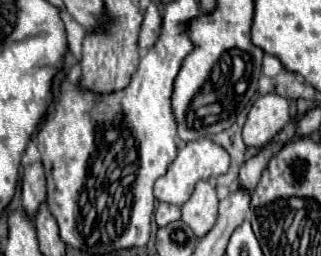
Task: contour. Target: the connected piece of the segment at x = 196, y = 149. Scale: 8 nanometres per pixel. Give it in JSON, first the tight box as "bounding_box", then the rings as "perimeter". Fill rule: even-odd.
{"bounding_box":[155,139,229,207],"perimeter":[[[201,139],[201,141],[189,141],[183,149],[179,149],[175,161],[169,165],[167,173],[163,177],[159,177],[155,181],[155,199],[163,201],[163,203],[171,203],[181,207],[193,193],[193,187],[197,181],[201,179],[209,179],[211,175],[223,175],[229,169],[229,159],[227,159],[227,151],[223,151],[223,147],[219,147],[217,143],[211,143],[211,139]]]}

